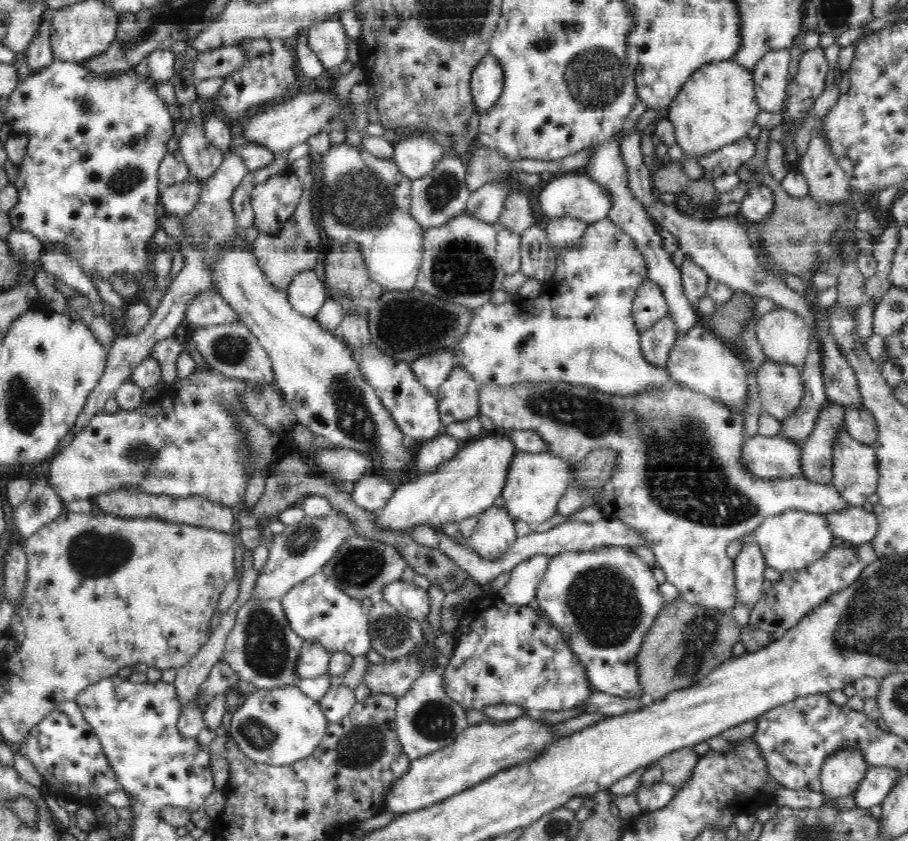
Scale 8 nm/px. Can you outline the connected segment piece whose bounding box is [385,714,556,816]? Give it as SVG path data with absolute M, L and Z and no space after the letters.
M530 716L516 717L510 724L498 722L479 723L469 726L453 744L444 750L436 752L426 758L414 759L410 763L410 776L394 788L394 796L390 796L390 804L385 804L386 810L397 816L412 811L424 810L432 807L453 794L464 792L482 780L488 780L501 768L507 769L518 763L523 763L539 755L556 736L548 732L550 726L532 720Z

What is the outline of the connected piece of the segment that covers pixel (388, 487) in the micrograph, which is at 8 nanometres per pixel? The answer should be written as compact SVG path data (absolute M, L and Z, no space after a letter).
M364 476L355 481L350 497L358 506L366 510L380 510L387 500L394 494L397 487L388 480L382 480L378 476Z

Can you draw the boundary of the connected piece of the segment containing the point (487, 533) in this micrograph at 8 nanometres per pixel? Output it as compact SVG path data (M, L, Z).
M494 505L478 516L465 546L486 559L497 559L516 538L515 522L507 509Z

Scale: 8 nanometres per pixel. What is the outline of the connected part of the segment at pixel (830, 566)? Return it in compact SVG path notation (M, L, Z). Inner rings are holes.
M848 545L832 547L806 570L781 574L777 583L765 581L760 602L751 608L749 624L758 630L763 630L765 634L776 637L770 640L780 640L786 631L792 630L806 616L814 614L814 610L824 602L828 602L834 594L840 594L842 590L854 586L860 580L863 567L858 554ZM774 595L776 598L773 598Z

